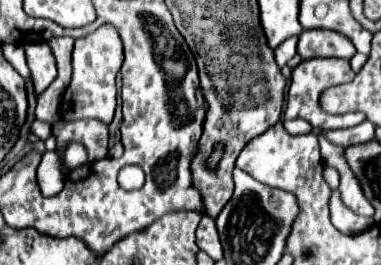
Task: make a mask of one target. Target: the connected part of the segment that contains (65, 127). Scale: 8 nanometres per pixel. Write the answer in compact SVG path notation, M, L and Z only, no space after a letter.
M58 121L54 125L54 135L58 137L58 159L62 163L62 171L66 173L68 167L64 163L64 151L70 143L82 143L88 149L90 161L98 161L108 157L108 131L104 123L92 121Z

